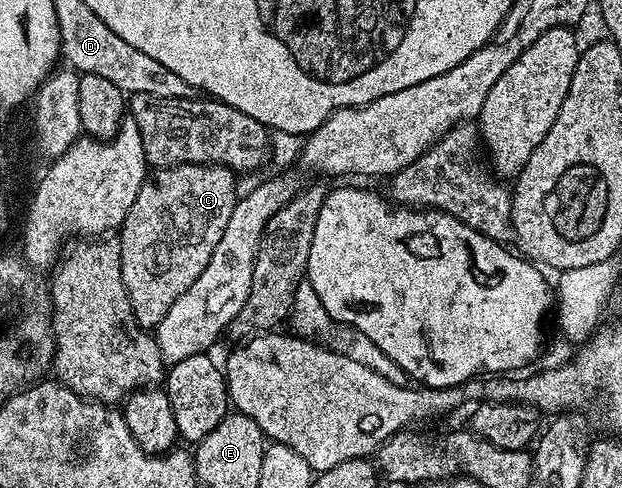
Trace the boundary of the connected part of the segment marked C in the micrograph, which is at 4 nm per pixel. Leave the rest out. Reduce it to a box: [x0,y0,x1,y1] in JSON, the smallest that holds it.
[119,163,237,328]

